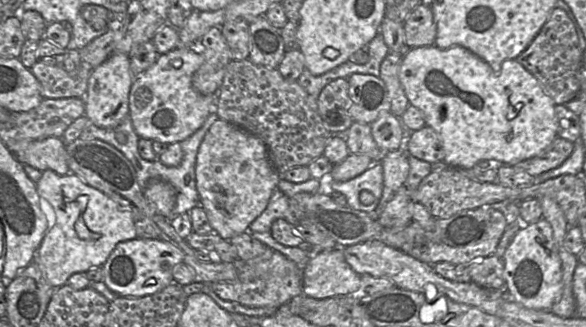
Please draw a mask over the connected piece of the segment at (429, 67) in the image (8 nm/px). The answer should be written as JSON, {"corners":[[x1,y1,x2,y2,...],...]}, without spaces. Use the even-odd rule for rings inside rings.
{"corners":[[461,46,409,48,401,61,399,80,410,105,422,112,426,125,439,135,445,154,443,162,449,166,470,169,479,161,491,159,515,165,538,155,558,136,555,102,516,59,504,60,499,72,495,72,487,62]]}

